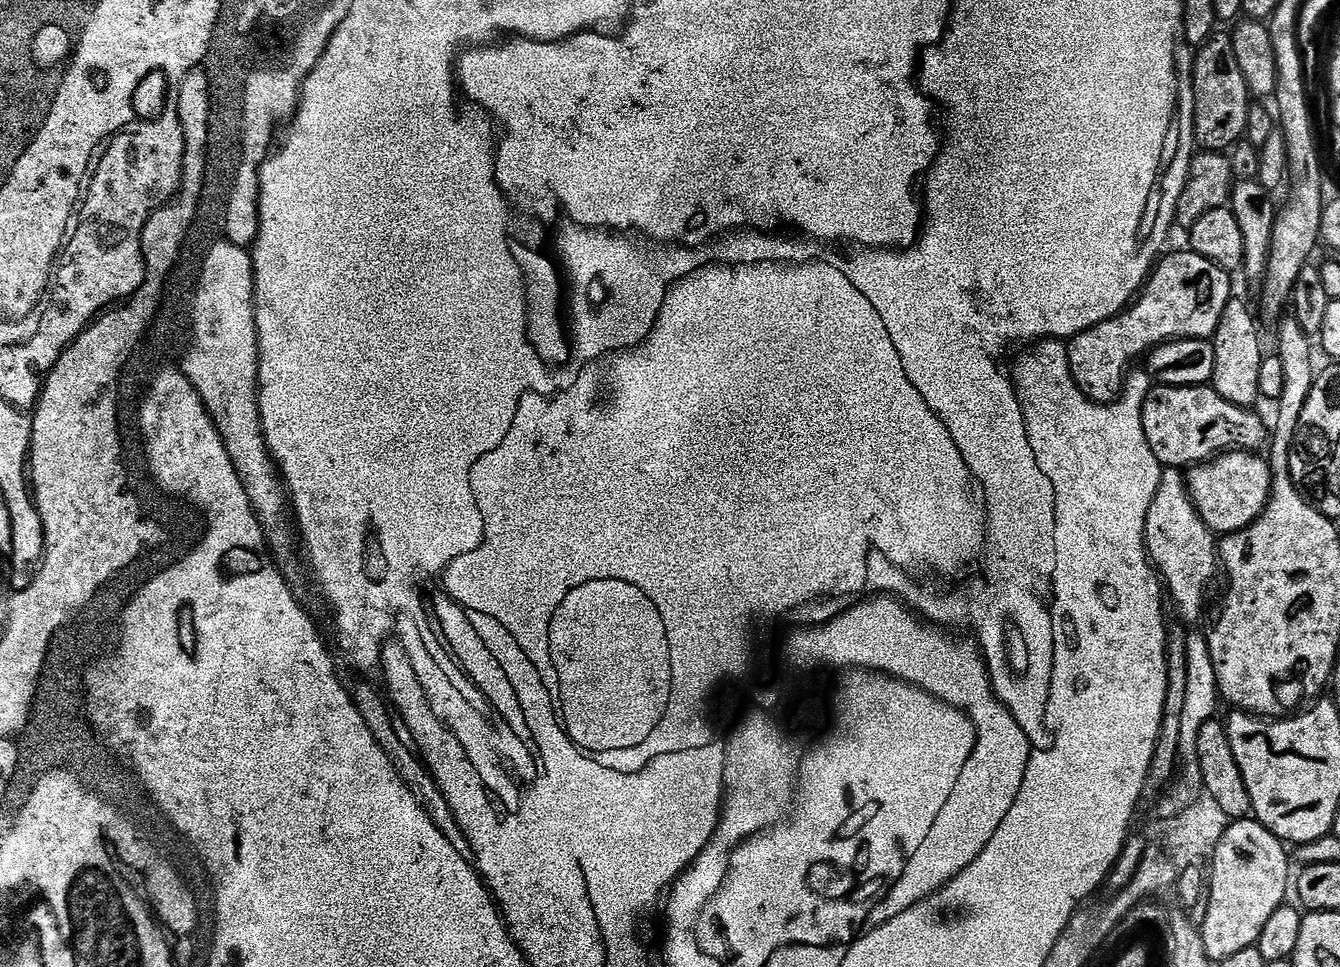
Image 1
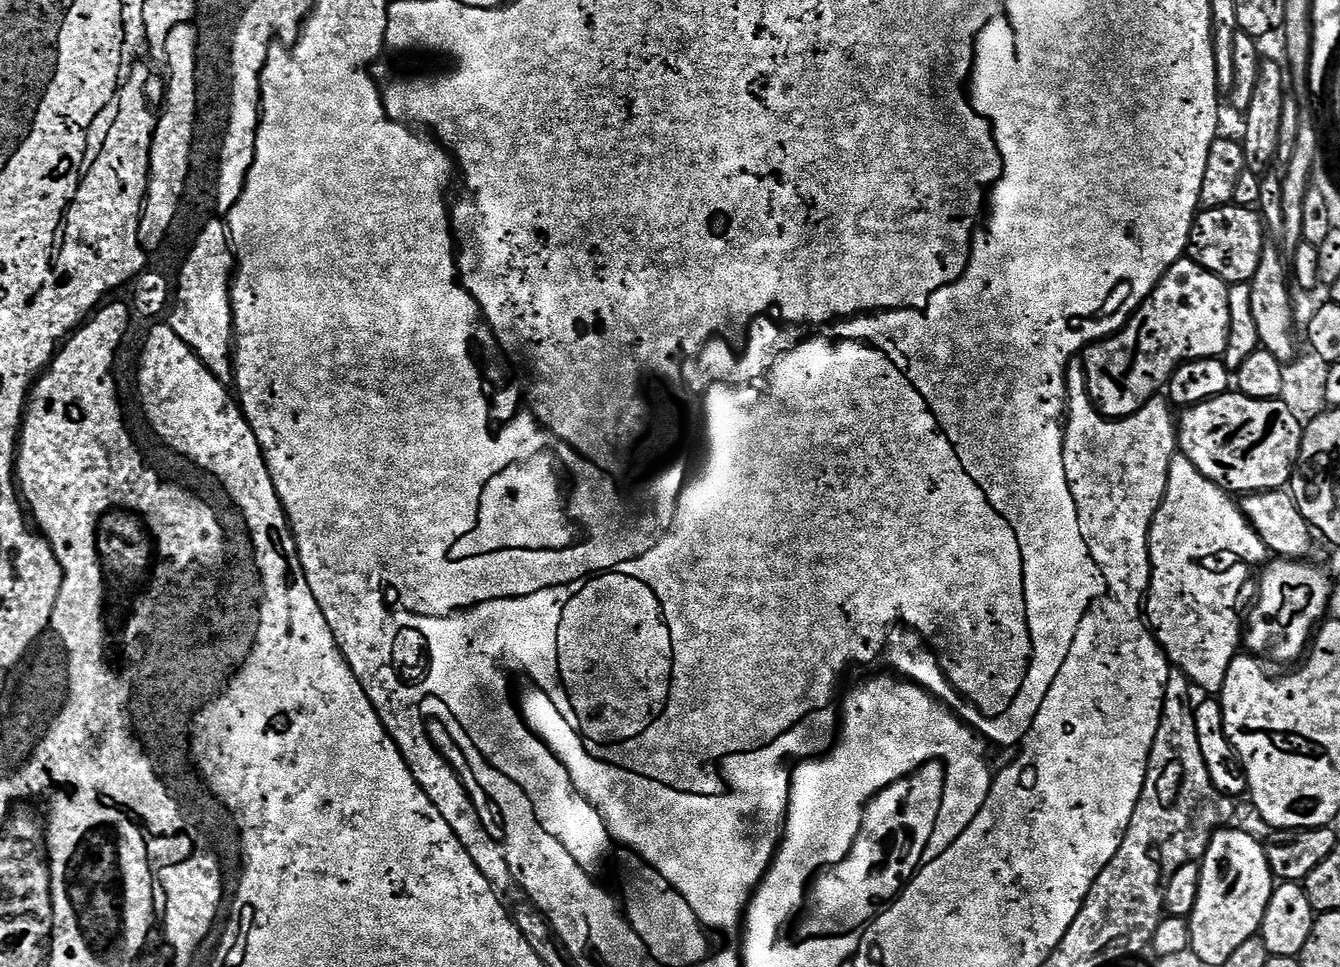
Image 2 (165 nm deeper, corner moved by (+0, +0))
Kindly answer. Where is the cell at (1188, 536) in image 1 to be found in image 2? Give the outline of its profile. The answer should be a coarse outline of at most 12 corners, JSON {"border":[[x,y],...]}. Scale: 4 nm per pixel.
{"border":[[1183,454],[1150,526],[1146,623],[1219,694],[1269,548]]}

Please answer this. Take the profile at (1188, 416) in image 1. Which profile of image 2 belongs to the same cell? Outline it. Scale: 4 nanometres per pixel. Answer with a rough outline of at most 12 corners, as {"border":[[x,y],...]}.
{"border":[[1238,390],[1185,408],[1178,448],[1229,494],[1289,487],[1305,427]]}

